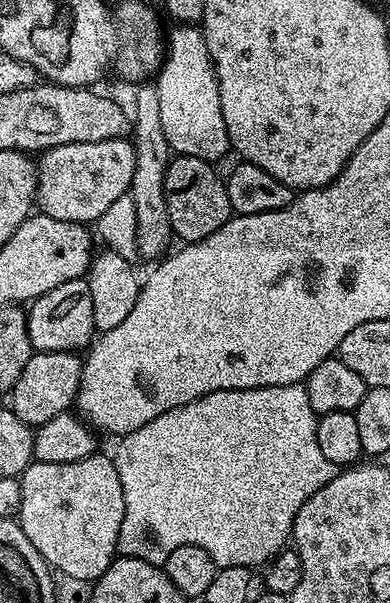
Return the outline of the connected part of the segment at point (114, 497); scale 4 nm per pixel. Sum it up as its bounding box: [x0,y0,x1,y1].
[19,454,123,582]

